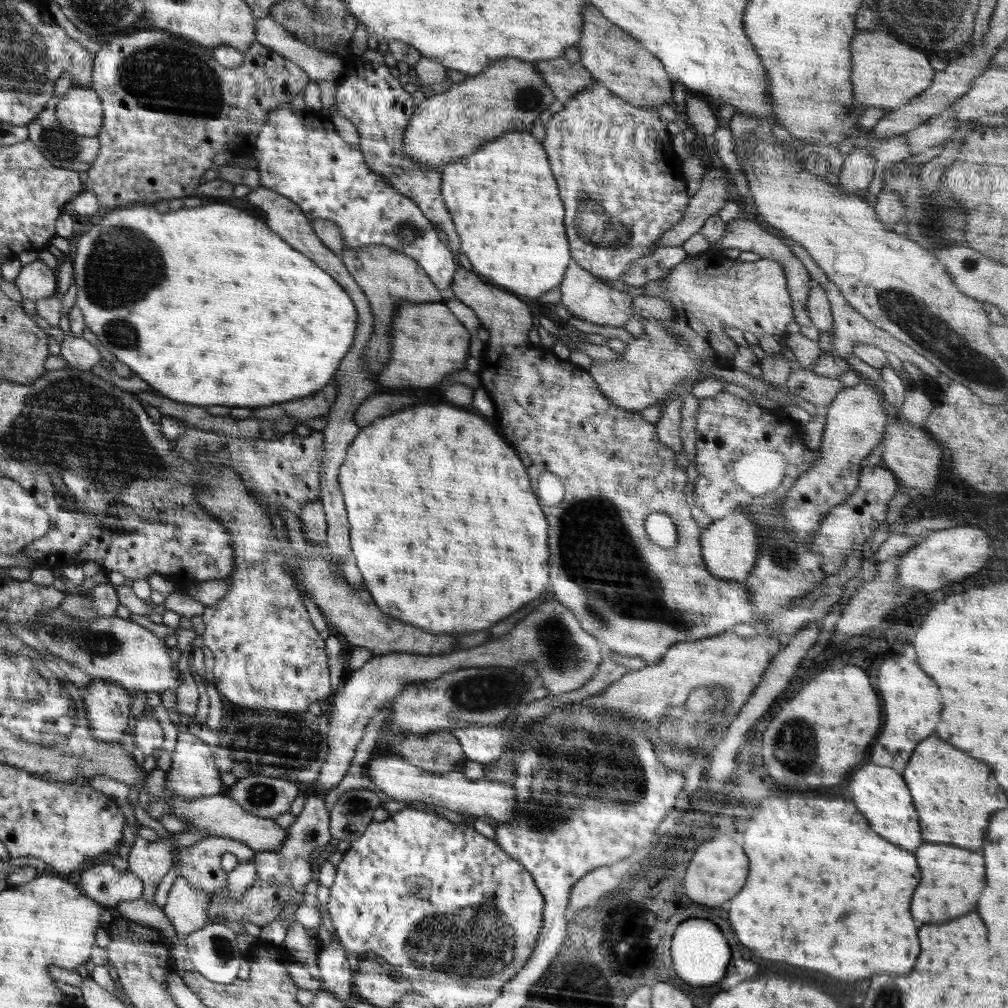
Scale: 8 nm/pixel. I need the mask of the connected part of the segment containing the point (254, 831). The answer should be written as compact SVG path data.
M226 792L218 795L198 797L192 801L187 801L182 797L174 797L169 802L169 808L171 808L171 814L176 816L176 818L190 822L190 826L194 830L207 828L209 836L224 836L234 839L250 847L254 853L280 851L282 843L286 841L287 829L276 824L274 819L248 814Z

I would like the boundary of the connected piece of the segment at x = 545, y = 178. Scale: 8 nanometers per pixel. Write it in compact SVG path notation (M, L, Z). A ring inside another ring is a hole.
M524 131L504 134L502 138L480 148L470 158L450 162L442 170L441 176L443 201L452 214L462 242L462 252L468 256L476 272L486 276L486 280L499 288L535 301L562 283L571 260L564 232L564 206L558 196L558 186L554 182L546 152L532 134Z

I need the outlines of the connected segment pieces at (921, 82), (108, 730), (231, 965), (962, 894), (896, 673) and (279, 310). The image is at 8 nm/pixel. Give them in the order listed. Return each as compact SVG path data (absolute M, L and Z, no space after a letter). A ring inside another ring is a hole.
M884 32L856 34L850 44L852 52L851 81L853 96L859 105L893 110L908 104L922 94L931 84L936 71L926 56L908 45L890 38Z
M97 680L81 688L90 734L102 744L120 745L128 728L133 695L111 682Z
M207 922L200 930L191 932L185 939L194 971L219 984L228 985L238 979L238 966L244 958L244 953L238 948L236 934L232 929L222 923Z
M922 844L916 850L916 860L922 872L922 882L914 892L910 910L918 928L924 924L950 922L962 914L976 910L978 898L986 886L984 860L980 854L946 844Z
M904 656L884 660L878 672L880 672L878 690L884 702L886 720L880 736L876 738L870 760L873 764L898 770L898 774L902 774L916 744L934 732L942 712L942 702L940 702L942 696L934 680L928 674L924 674L918 664L908 662Z
M208 204L208 206L198 206L198 208L178 208L176 212L172 210L154 210L154 208L146 208L146 205L142 206L126 206L108 210L102 213L97 218L93 219L90 230L84 232L80 238L78 238L78 244L76 244L76 254L73 259L73 278L76 282L76 306L80 308L82 316L84 318L85 326L88 326L90 330L96 334L96 338L100 340L100 344L116 356L116 359L120 363L125 363L126 366L133 368L133 372L138 378L142 378L144 382L147 382L154 390L165 397L171 398L176 402L184 402L187 405L194 405L200 407L209 407L218 404L218 406L228 407L240 407L240 406L252 406L254 407L266 407L266 404L280 404L280 402L286 402L286 400L294 400L294 398L302 398L302 396L310 396L310 394L317 393L320 388L324 388L330 383L330 378L338 372L338 366L340 362L347 356L350 347L353 345L355 332L357 329L357 310L355 304L348 293L344 292L322 268L318 268L312 260L308 260L304 254L300 254L298 250L294 250L290 244L286 244L276 232L272 232L266 224L262 222L256 222L252 216L240 212L240 209L230 206L228 204Z

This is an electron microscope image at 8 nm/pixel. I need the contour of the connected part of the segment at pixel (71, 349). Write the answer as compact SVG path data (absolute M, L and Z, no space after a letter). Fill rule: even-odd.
M66 335L61 343L60 355L68 364L68 368L80 371L96 371L99 368L101 355L84 337Z

